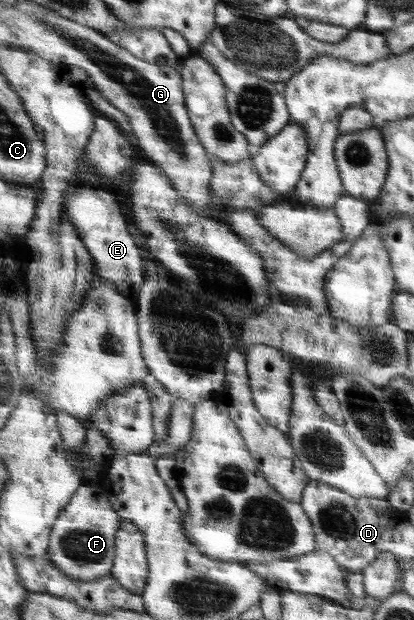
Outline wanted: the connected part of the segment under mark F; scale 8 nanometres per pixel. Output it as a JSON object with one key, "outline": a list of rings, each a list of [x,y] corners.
{"outline":[[[85,483],[54,526],[49,558],[74,579],[91,581],[111,575],[117,558],[117,534],[124,519],[112,505],[105,486]]]}

